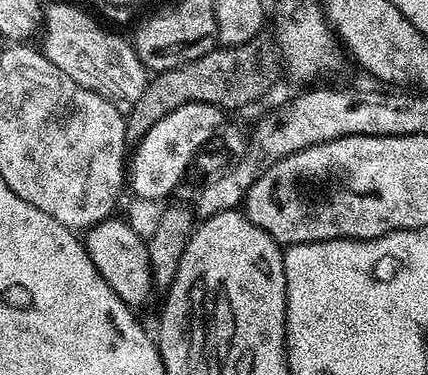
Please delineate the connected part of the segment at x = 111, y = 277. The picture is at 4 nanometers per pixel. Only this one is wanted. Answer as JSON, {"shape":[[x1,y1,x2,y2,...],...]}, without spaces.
{"shape":[[110,218,94,224,84,233,83,243,91,262,95,262,95,270,103,274,107,286,111,286,111,290,115,290,115,294,119,294,119,298,123,298,130,308,141,310,155,293,149,246,144,235,140,236,131,225,117,219]]}

